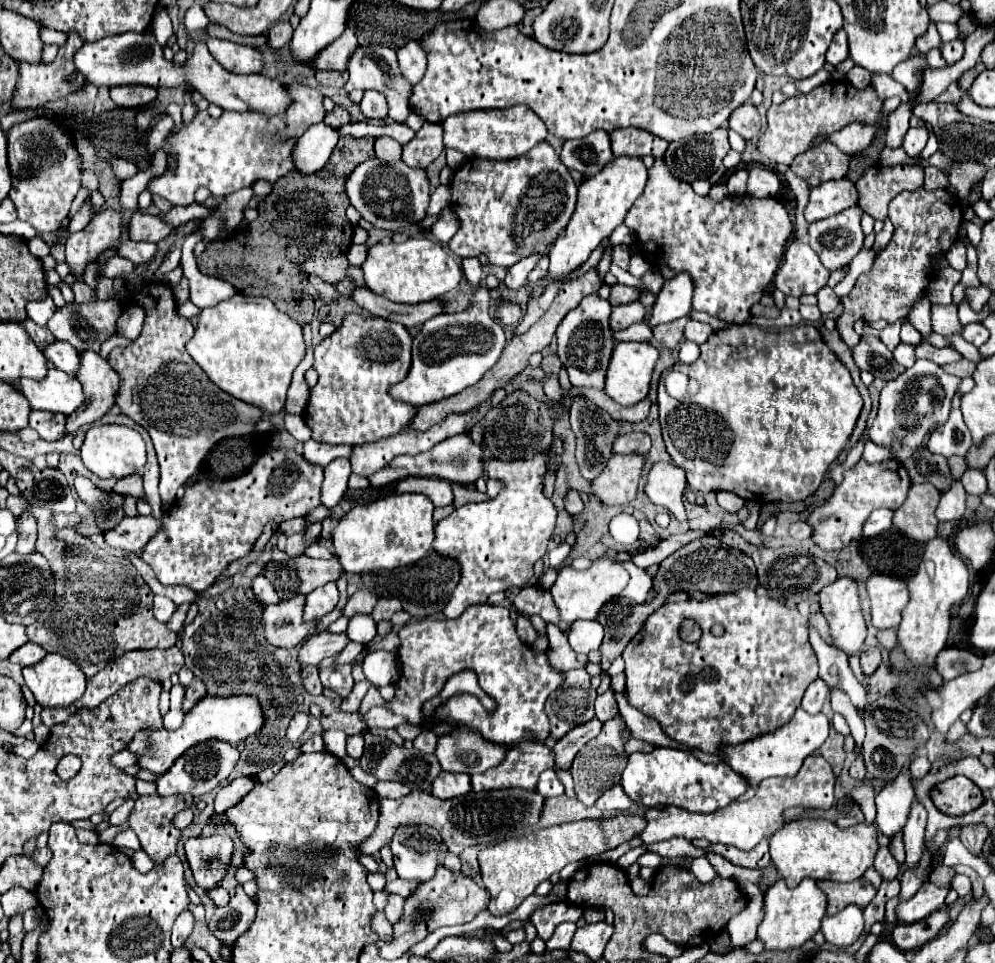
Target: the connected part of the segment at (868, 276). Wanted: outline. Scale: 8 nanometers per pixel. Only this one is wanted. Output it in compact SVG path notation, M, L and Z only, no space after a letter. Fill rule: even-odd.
M920 187L916 191L902 191L890 201L888 217L896 227L890 243L876 255L872 269L858 277L850 295L840 299L842 313L836 317L836 329L848 347L854 347L860 341L860 335L854 331L856 321L870 323L871 327L882 330L883 323L880 319L884 319L886 323L904 319L922 335L930 333L930 301L924 291L928 287L928 281L934 277L932 259L940 257L940 253L946 253L958 239L962 221L956 219L958 207L958 197L948 189L926 191L924 187Z

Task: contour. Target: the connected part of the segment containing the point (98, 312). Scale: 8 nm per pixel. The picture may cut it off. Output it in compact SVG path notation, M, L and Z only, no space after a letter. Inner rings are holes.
M116 299L110 301L92 301L92 303L66 303L58 307L52 319L48 321L48 329L60 341L70 343L76 351L100 351L100 345L116 333L116 319L122 313L122 305Z

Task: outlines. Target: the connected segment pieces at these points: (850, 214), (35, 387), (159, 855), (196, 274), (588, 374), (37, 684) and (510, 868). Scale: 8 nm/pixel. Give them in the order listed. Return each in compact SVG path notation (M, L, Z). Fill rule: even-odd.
M856 205L810 225L810 247L818 253L826 269L836 271L850 263L850 259L862 249L864 233L860 227L860 215L862 209Z
M48 369L46 377L36 381L36 379L16 379L16 387L20 393L26 395L28 403L32 409L44 409L44 411L54 411L54 413L64 413L70 415L78 407L84 405L84 395L82 395L82 385L78 383L76 377L64 375L64 371L58 369Z
M146 795L146 797L138 797L136 799L136 805L130 813L130 819L128 819L128 825L134 829L134 833L138 835L140 839L140 845L142 849L148 853L148 857L160 865L168 855L172 855L176 851L176 843L182 835L182 831L178 827L174 827L172 819L178 811L190 807L190 797L188 795L170 795L170 797L160 797L160 795Z
M188 235L184 245L182 245L182 271L190 281L190 299L194 305L198 305L200 309L204 307L212 307L216 303L220 303L222 299L230 297L236 293L236 289L232 289L230 283L226 283L224 279L214 279L214 277L206 277L196 269L196 257L194 257L194 247L200 241L200 235Z
M586 295L582 303L568 311L568 315L562 319L556 337L558 337L558 355L560 361L566 365L570 383L576 387L604 387L604 375L608 369L608 361L612 355L612 335L610 335L610 325L608 325L608 315L610 315L612 305L602 299L600 295Z
M48 653L40 663L24 667L22 673L42 707L70 707L86 691L84 671L58 653Z
M616 815L610 819L584 819L574 823L564 823L548 829L538 829L528 835L506 839L498 845L486 847L478 853L480 873L484 887L490 891L490 913L492 915L506 915L514 911L528 895L534 893L534 889L550 879L552 873L564 869L568 863L578 861L582 857L594 857L608 849L618 847L620 843L630 841L632 837L640 835L646 827L644 817L636 815Z

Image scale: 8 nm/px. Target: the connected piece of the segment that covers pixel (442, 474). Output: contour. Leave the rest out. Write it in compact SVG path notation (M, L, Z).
M462 433L462 435L454 435L454 437L448 437L448 439L440 441L438 445L434 445L430 451L426 451L422 455L414 455L414 457L400 455L396 459L392 459L390 465L376 471L368 479L374 487L384 487L384 485L400 481L404 477L438 477L438 479L446 479L450 483L472 485L480 477L484 477L484 451L478 443L474 443L470 439L470 435Z

